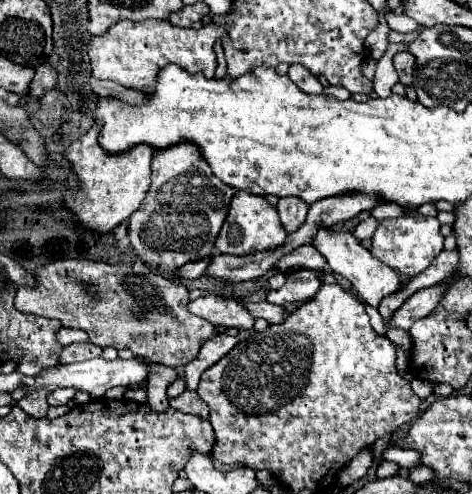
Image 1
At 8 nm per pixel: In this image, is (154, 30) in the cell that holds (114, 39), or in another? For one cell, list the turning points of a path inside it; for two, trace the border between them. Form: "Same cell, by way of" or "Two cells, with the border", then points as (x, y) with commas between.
Same cell, by way of (132, 35)

